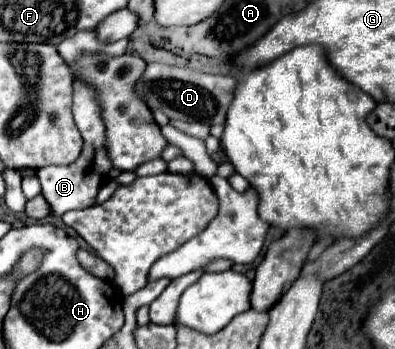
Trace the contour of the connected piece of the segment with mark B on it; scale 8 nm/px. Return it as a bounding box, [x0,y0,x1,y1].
[38,79,112,217]

